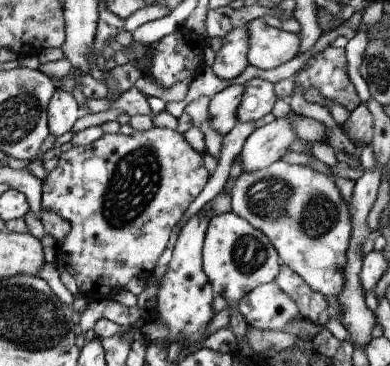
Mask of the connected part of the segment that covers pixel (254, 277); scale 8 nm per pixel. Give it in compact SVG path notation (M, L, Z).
M234 212L212 216L203 241L202 265L215 295L238 307L241 299L255 287L270 283L281 266L275 247L261 231Z

